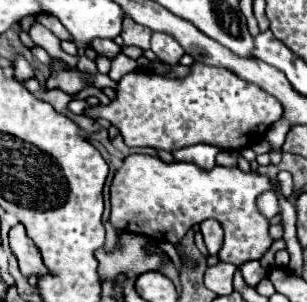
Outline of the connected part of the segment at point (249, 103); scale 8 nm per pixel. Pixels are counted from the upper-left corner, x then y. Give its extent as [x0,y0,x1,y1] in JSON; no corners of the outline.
[85,62,283,152]

